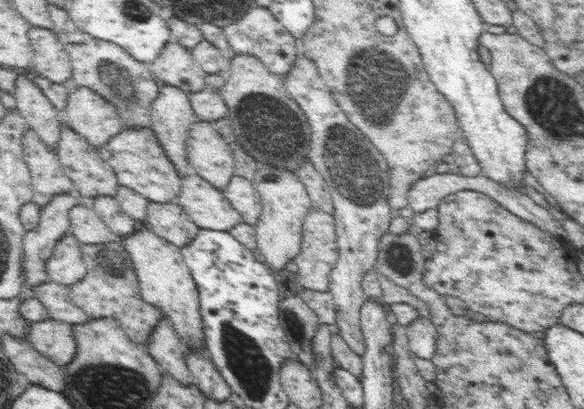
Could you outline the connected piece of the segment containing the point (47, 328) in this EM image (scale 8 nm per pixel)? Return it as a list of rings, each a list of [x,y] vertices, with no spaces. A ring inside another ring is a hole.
[[[52,318],[30,323],[24,339],[58,365],[68,365],[77,350],[72,324]]]

